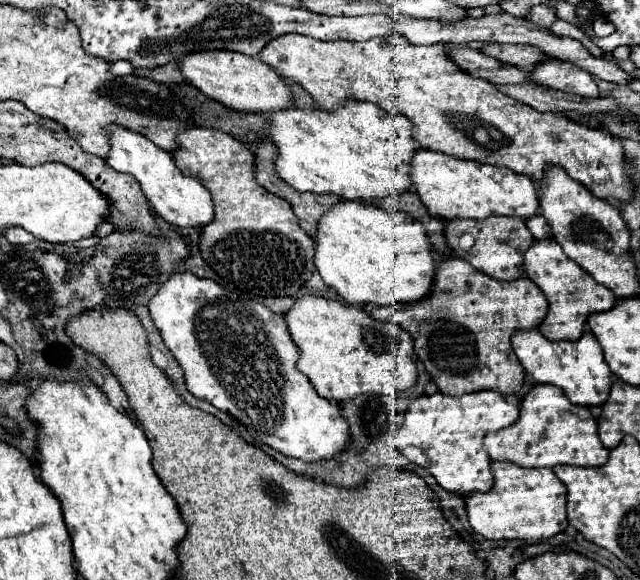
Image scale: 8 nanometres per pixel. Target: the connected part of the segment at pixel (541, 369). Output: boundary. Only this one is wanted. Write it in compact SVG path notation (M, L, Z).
M519 329L511 337L511 345L525 373L529 373L535 383L549 383L561 387L571 403L585 407L601 405L609 395L613 375L609 365L605 365L601 347L597 345L593 333L583 333L577 341L549 341L537 329Z

